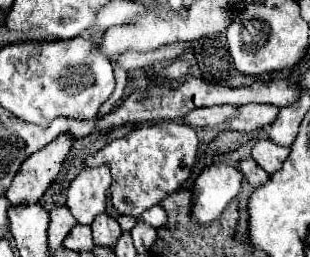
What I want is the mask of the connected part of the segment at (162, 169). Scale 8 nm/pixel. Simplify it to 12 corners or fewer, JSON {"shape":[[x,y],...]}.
{"shape":[[160,121],[90,155],[106,163],[120,215],[182,187],[196,161],[190,125]]}

